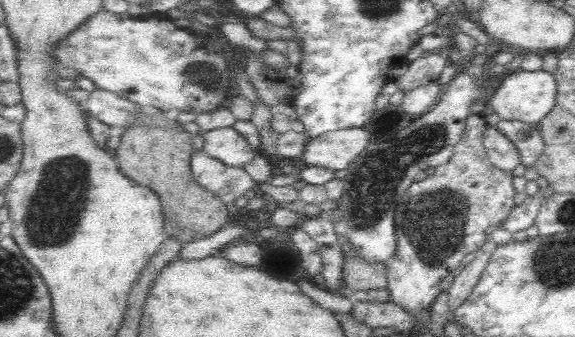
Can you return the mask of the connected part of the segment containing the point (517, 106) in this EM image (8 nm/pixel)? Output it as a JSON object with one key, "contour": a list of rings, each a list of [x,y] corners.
{"contour":[[[521,71],[507,73],[501,84],[493,85],[486,103],[490,112],[504,121],[521,121],[530,125],[538,125],[541,119],[549,115],[556,103],[557,83],[553,73],[548,71]]]}

